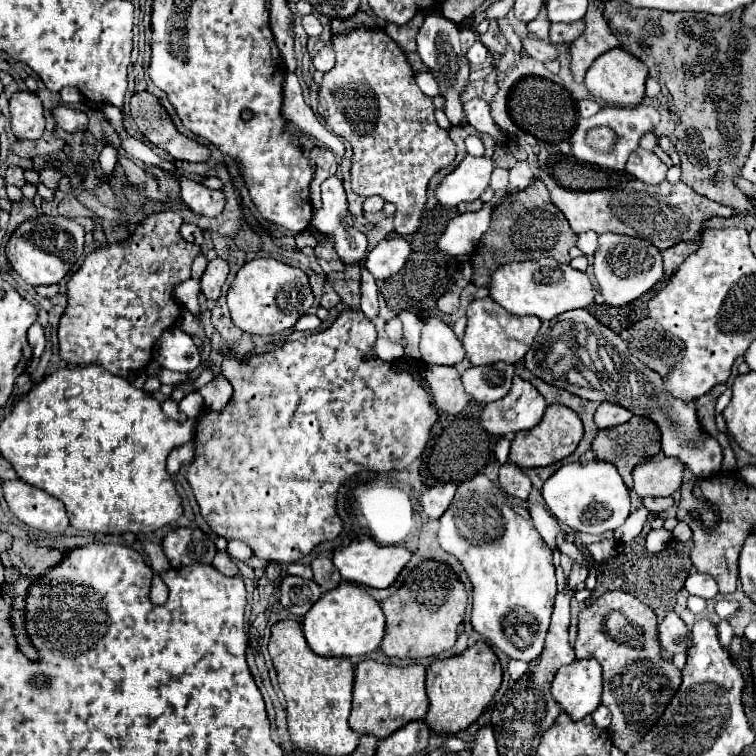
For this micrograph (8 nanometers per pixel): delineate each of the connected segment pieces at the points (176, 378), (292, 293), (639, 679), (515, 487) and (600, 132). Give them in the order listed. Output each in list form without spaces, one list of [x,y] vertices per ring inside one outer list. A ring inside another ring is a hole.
[[[165,368],[160,369],[158,376],[161,384],[172,386],[185,382],[189,378],[189,374],[187,373],[175,372]]]
[[[255,258],[245,262],[227,292],[227,304],[235,326],[249,334],[275,336],[291,330],[295,322],[311,310],[315,302],[307,274],[299,266],[283,264],[275,258]]]
[[[605,592],[591,606],[581,610],[579,634],[573,648],[577,658],[595,658],[603,666],[601,704],[607,706],[613,714],[613,722],[609,726],[613,744],[623,754],[627,754],[657,724],[657,718],[661,718],[661,714],[665,712],[665,706],[671,702],[673,694],[681,686],[681,670],[675,668],[671,660],[665,660],[661,656],[659,644],[655,640],[645,638],[643,646],[637,648],[615,642],[605,632],[605,618],[613,610],[625,614],[633,626],[641,626],[641,632],[657,632],[657,618],[647,604],[627,592]]]
[[[503,464],[499,470],[499,482],[505,494],[519,498],[519,500],[527,500],[529,492],[531,492],[531,480],[529,476],[515,464]]]
[[[595,128],[589,132],[587,142],[595,148],[595,150],[611,150],[615,144],[615,132],[607,130],[607,128]]]

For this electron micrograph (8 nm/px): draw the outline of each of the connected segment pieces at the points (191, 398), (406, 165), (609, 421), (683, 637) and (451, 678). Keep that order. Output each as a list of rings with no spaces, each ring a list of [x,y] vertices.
[[[199,393],[197,395],[187,395],[179,402],[179,409],[188,418],[199,418],[199,412],[204,408],[204,400]]]
[[[357,28],[351,34],[333,36],[331,42],[337,64],[323,76],[317,112],[337,136],[353,146],[353,192],[381,196],[395,204],[395,232],[413,234],[423,220],[429,180],[455,160],[455,144],[437,126],[433,100],[415,84],[405,52],[383,30]]]
[[[603,402],[603,404],[599,404],[593,420],[595,420],[595,426],[597,426],[599,430],[605,430],[605,428],[611,428],[611,426],[619,426],[619,424],[629,422],[631,416],[633,416],[633,414],[631,414],[629,410],[617,406],[617,404]]]
[[[669,612],[659,624],[659,642],[661,648],[669,654],[685,652],[689,648],[689,634],[691,632],[687,624],[675,612]]]
[[[477,642],[457,656],[435,660],[427,668],[429,712],[425,716],[425,724],[435,734],[457,734],[469,728],[481,716],[485,706],[493,700],[499,686],[501,686],[501,664],[495,652],[485,642]]]

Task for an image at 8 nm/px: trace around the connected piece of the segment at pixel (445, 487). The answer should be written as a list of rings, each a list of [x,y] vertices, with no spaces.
[[[447,482],[447,484],[439,484],[429,488],[423,496],[421,496],[421,506],[423,510],[431,516],[431,518],[441,518],[441,514],[449,508],[453,496],[455,496],[455,482]]]

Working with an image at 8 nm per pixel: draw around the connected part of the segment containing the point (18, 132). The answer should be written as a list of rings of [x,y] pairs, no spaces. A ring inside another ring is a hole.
[[[15,92],[9,100],[11,130],[17,140],[37,140],[45,130],[43,104],[33,92]]]

